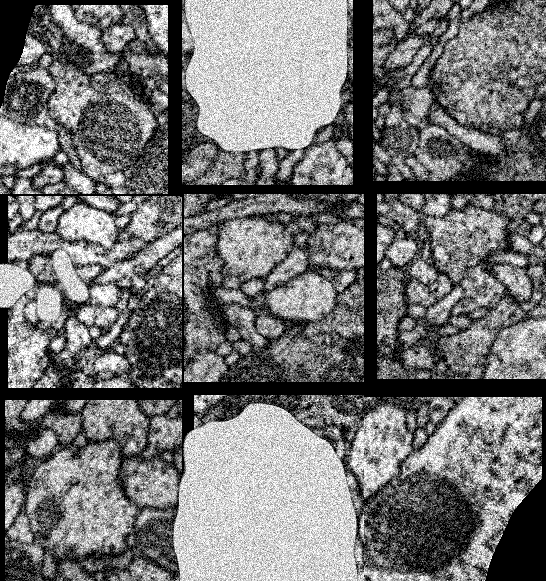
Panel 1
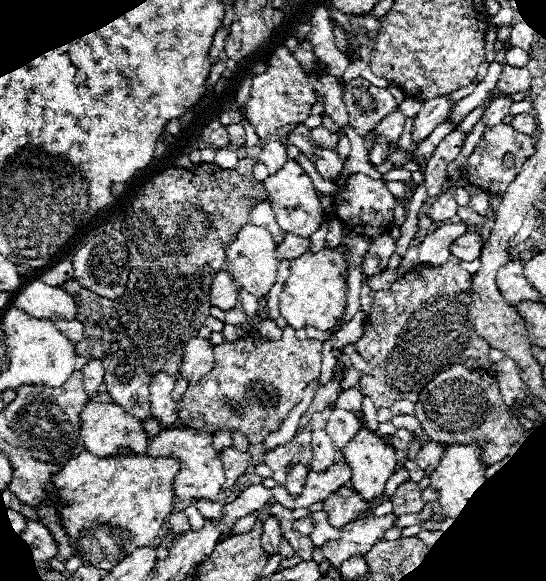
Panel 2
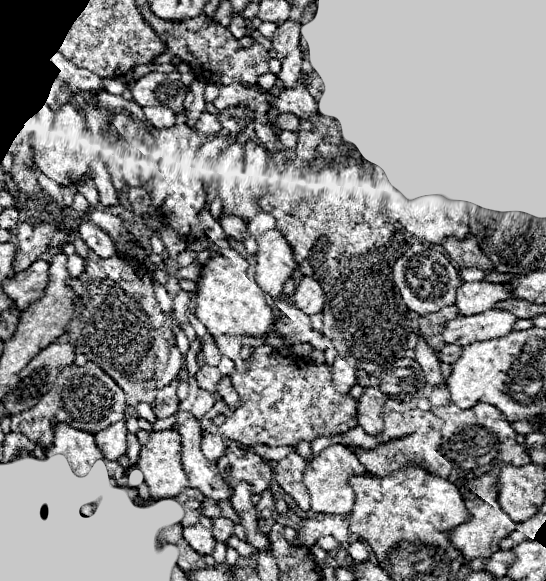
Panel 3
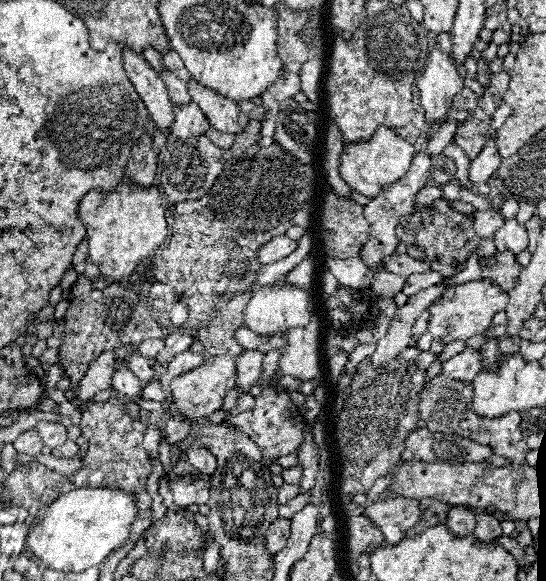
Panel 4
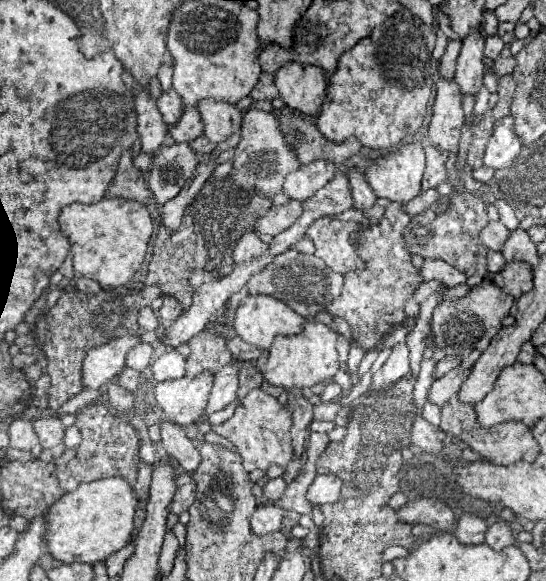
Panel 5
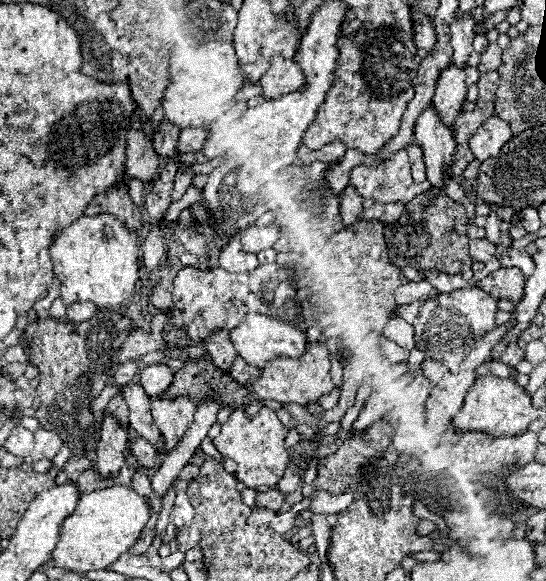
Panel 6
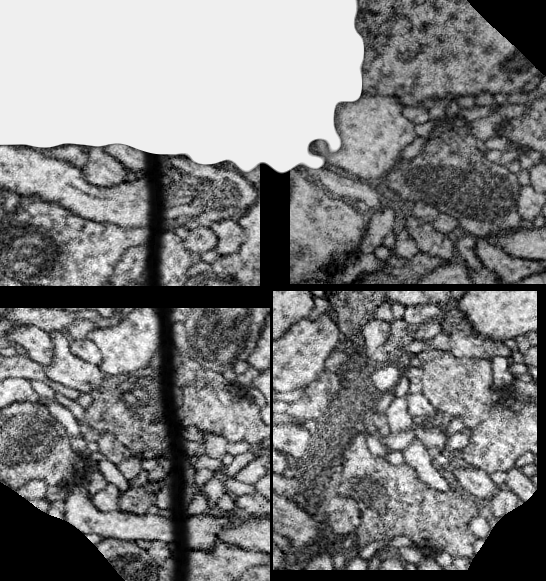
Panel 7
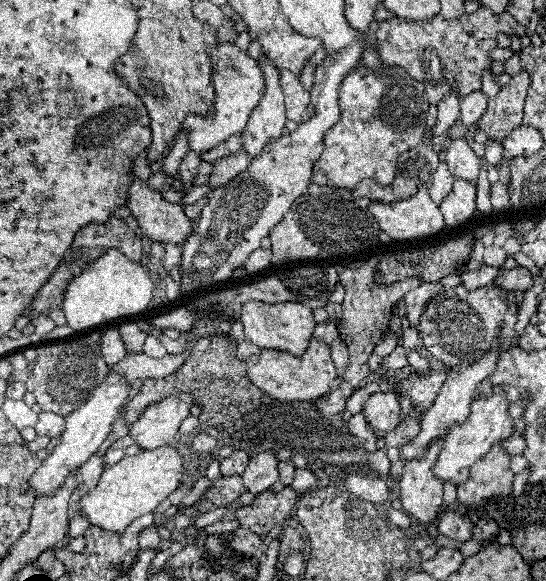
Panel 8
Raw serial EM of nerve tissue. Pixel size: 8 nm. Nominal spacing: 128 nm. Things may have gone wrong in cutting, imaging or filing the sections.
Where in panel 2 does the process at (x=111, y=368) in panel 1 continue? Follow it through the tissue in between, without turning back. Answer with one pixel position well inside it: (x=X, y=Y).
(x=235, y=463)

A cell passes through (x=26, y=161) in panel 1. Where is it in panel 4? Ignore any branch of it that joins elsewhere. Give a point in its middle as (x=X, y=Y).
(x=516, y=386)

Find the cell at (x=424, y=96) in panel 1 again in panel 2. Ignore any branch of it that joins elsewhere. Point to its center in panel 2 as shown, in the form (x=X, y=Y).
(x=394, y=125)

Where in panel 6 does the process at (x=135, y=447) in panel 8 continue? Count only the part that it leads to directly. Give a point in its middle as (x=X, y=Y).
(x=148, y=458)

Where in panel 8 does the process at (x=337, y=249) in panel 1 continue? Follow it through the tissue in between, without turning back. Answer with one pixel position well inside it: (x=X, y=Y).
(x=160, y=425)

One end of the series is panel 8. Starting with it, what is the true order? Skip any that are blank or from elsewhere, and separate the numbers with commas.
8, 7, 6, 5, 4, 3, 2, 1

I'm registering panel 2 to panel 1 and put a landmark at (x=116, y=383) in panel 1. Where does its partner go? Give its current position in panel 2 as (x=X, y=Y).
(x=203, y=462)

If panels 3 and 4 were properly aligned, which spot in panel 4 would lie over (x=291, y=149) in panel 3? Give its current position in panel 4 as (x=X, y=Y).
(x=156, y=338)

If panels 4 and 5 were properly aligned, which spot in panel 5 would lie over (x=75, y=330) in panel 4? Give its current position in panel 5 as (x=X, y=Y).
(x=66, y=330)

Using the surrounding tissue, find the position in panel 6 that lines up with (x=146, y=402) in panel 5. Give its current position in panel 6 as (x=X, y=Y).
(x=140, y=414)

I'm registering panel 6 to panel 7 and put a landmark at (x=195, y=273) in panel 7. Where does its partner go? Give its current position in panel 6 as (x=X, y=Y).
(x=283, y=263)

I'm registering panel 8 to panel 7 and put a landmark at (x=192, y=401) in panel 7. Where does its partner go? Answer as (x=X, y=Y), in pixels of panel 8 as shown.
(x=373, y=293)

